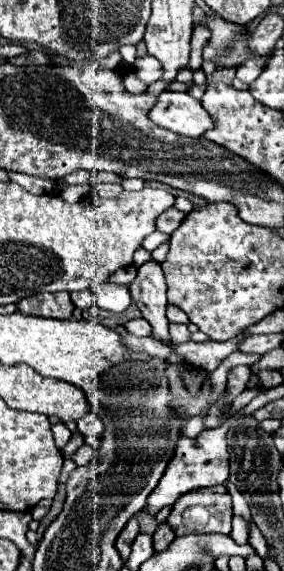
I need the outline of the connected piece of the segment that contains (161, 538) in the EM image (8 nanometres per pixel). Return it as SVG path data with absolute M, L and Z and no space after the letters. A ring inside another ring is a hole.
M167 523L159 525L159 527L157 527L157 531L155 531L155 535L153 535L155 553L159 553L159 551L167 549L167 547L171 545L171 541L173 541L173 539L175 539L175 533L173 533L173 529L171 529Z

